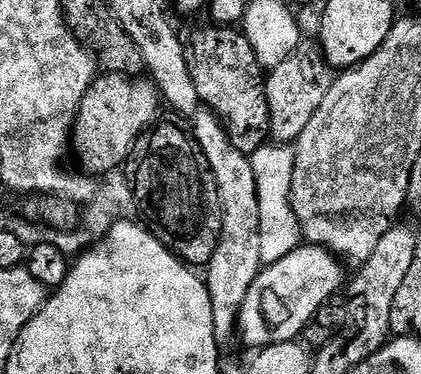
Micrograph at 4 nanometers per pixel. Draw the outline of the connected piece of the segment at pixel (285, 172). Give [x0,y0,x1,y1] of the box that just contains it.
[250,145,298,264]

